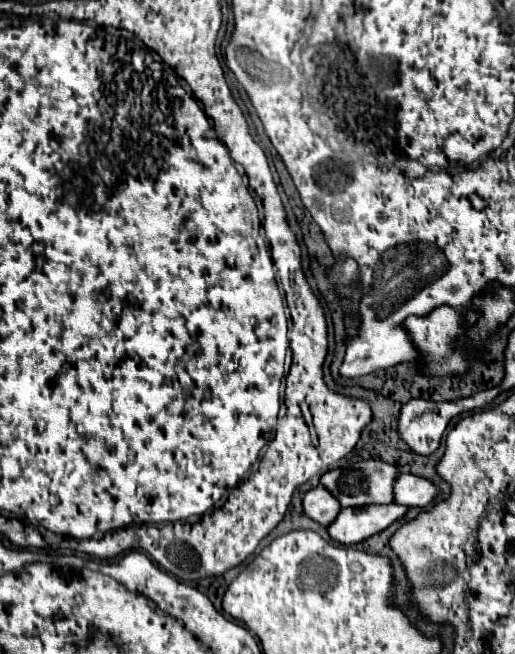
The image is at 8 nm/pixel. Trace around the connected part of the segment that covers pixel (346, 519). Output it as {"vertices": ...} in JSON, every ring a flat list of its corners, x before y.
{"vertices":[[396,503,342,509,336,521,328,527,328,533,334,541,342,545,354,545,384,531,406,511,408,511,406,505,396,505]]}

